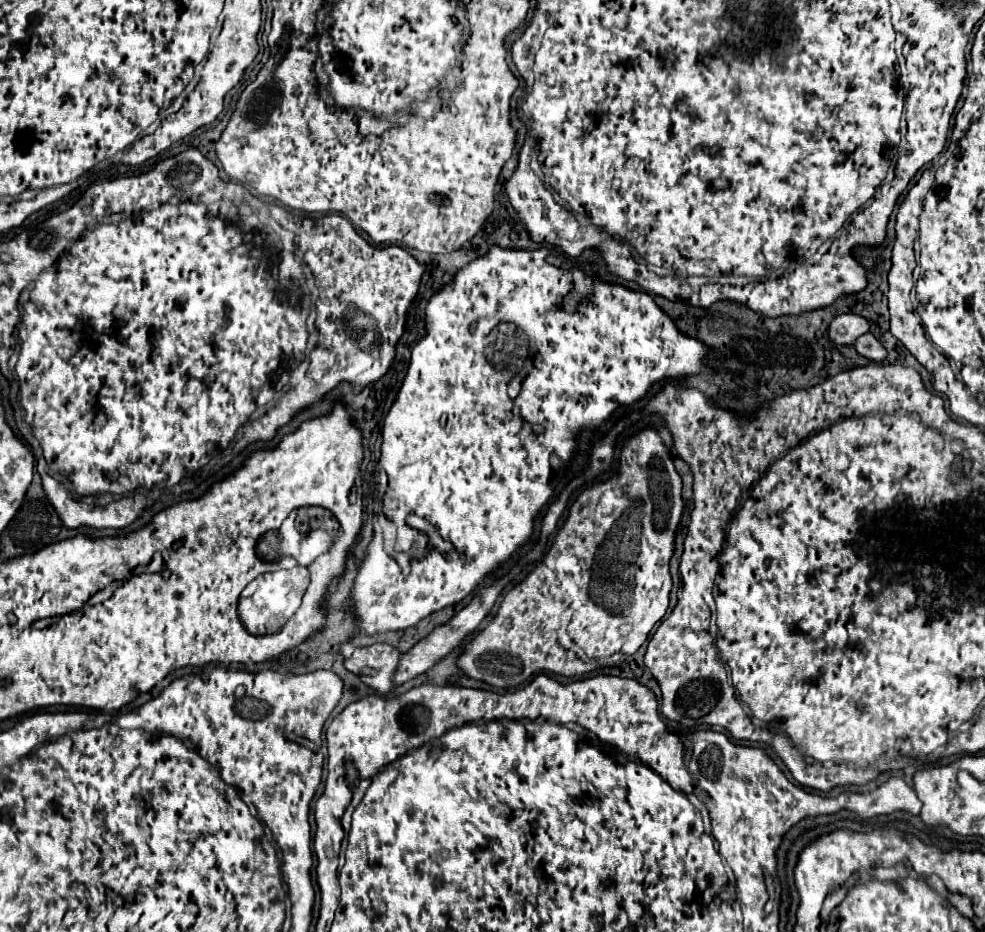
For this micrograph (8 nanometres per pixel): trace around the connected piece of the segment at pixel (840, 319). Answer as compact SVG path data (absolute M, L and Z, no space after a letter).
M842 314L832 320L828 326L830 340L836 344L854 344L858 336L870 330L870 322L858 314Z

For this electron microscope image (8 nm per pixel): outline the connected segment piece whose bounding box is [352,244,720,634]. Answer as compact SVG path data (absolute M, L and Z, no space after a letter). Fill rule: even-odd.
M498 244L490 246L490 250L484 256L478 256L476 260L468 262L464 268L460 268L452 282L444 284L426 304L426 334L424 338L414 346L412 350L412 360L410 360L410 368L408 374L402 382L402 388L396 394L396 400L384 420L384 428L382 428L382 456L378 462L378 470L384 470L388 474L388 488L382 496L382 512L390 518L390 520L400 520L406 518L410 512L426 516L428 520L432 520L440 534L450 540L454 544L454 550L448 552L450 560L446 560L442 556L442 552L438 552L436 548L429 545L428 537L423 532L420 532L405 522L402 522L397 527L397 542L401 546L402 552L407 552L412 549L416 552L422 552L422 558L410 560L410 570L408 574L400 568L400 564L390 558L390 554L386 554L384 544L384 537L381 527L377 522L374 522L374 540L368 546L368 554L358 570L358 576L354 580L354 588L352 588L352 606L356 612L356 618L360 622L360 632L366 634L376 634L376 632L388 632L388 630L404 630L410 628L414 624L418 624L420 620L424 620L426 616L430 616L432 612L438 612L446 606L454 606L458 602L462 602L468 594L472 594L490 574L494 574L500 566L504 566L512 554L516 550L520 550L520 546L524 546L526 542L530 542L532 534L534 534L534 520L540 514L540 510L544 508L544 504L550 500L550 478L552 478L552 458L568 458L568 462L576 456L578 452L578 434L582 430L598 430L602 428L608 420L614 418L614 414L622 408L632 406L634 402L642 400L650 386L662 380L680 380L684 376L692 376L692 374L704 374L704 376L716 376L718 374L718 366L714 364L706 364L704 360L714 360L716 358L716 350L708 344L704 344L702 340L682 334L676 328L676 322L662 310L658 308L658 304L654 302L654 298L646 292L636 292L630 288L624 288L620 284L610 284L604 282L600 278L593 278L593 289L596 298L590 304L582 304L578 308L576 314L572 312L564 312L564 298L568 294L572 294L574 290L574 282L572 282L572 272L566 272L558 266L548 264L546 256L550 254L550 250L546 247L538 248L538 250L504 250ZM514 376L522 376L522 390L516 398L508 396L508 382ZM514 410L520 410L520 416L514 416ZM530 424L542 424L546 428L546 432L542 436L532 434Z

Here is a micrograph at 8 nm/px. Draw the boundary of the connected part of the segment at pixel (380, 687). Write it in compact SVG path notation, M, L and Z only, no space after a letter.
M372 644L368 648L356 648L344 664L350 672L360 676L366 686L380 694L390 694L396 666L400 664L400 652L388 644Z

